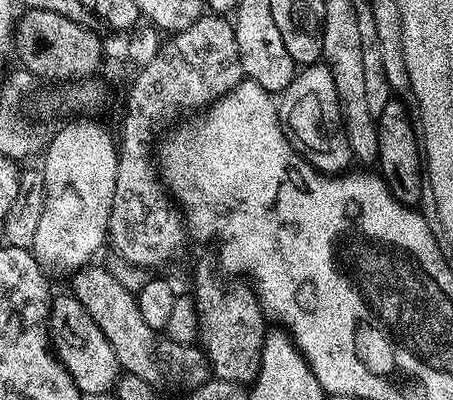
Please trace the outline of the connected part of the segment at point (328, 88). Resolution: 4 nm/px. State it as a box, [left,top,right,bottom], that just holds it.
[278,64,353,174]

